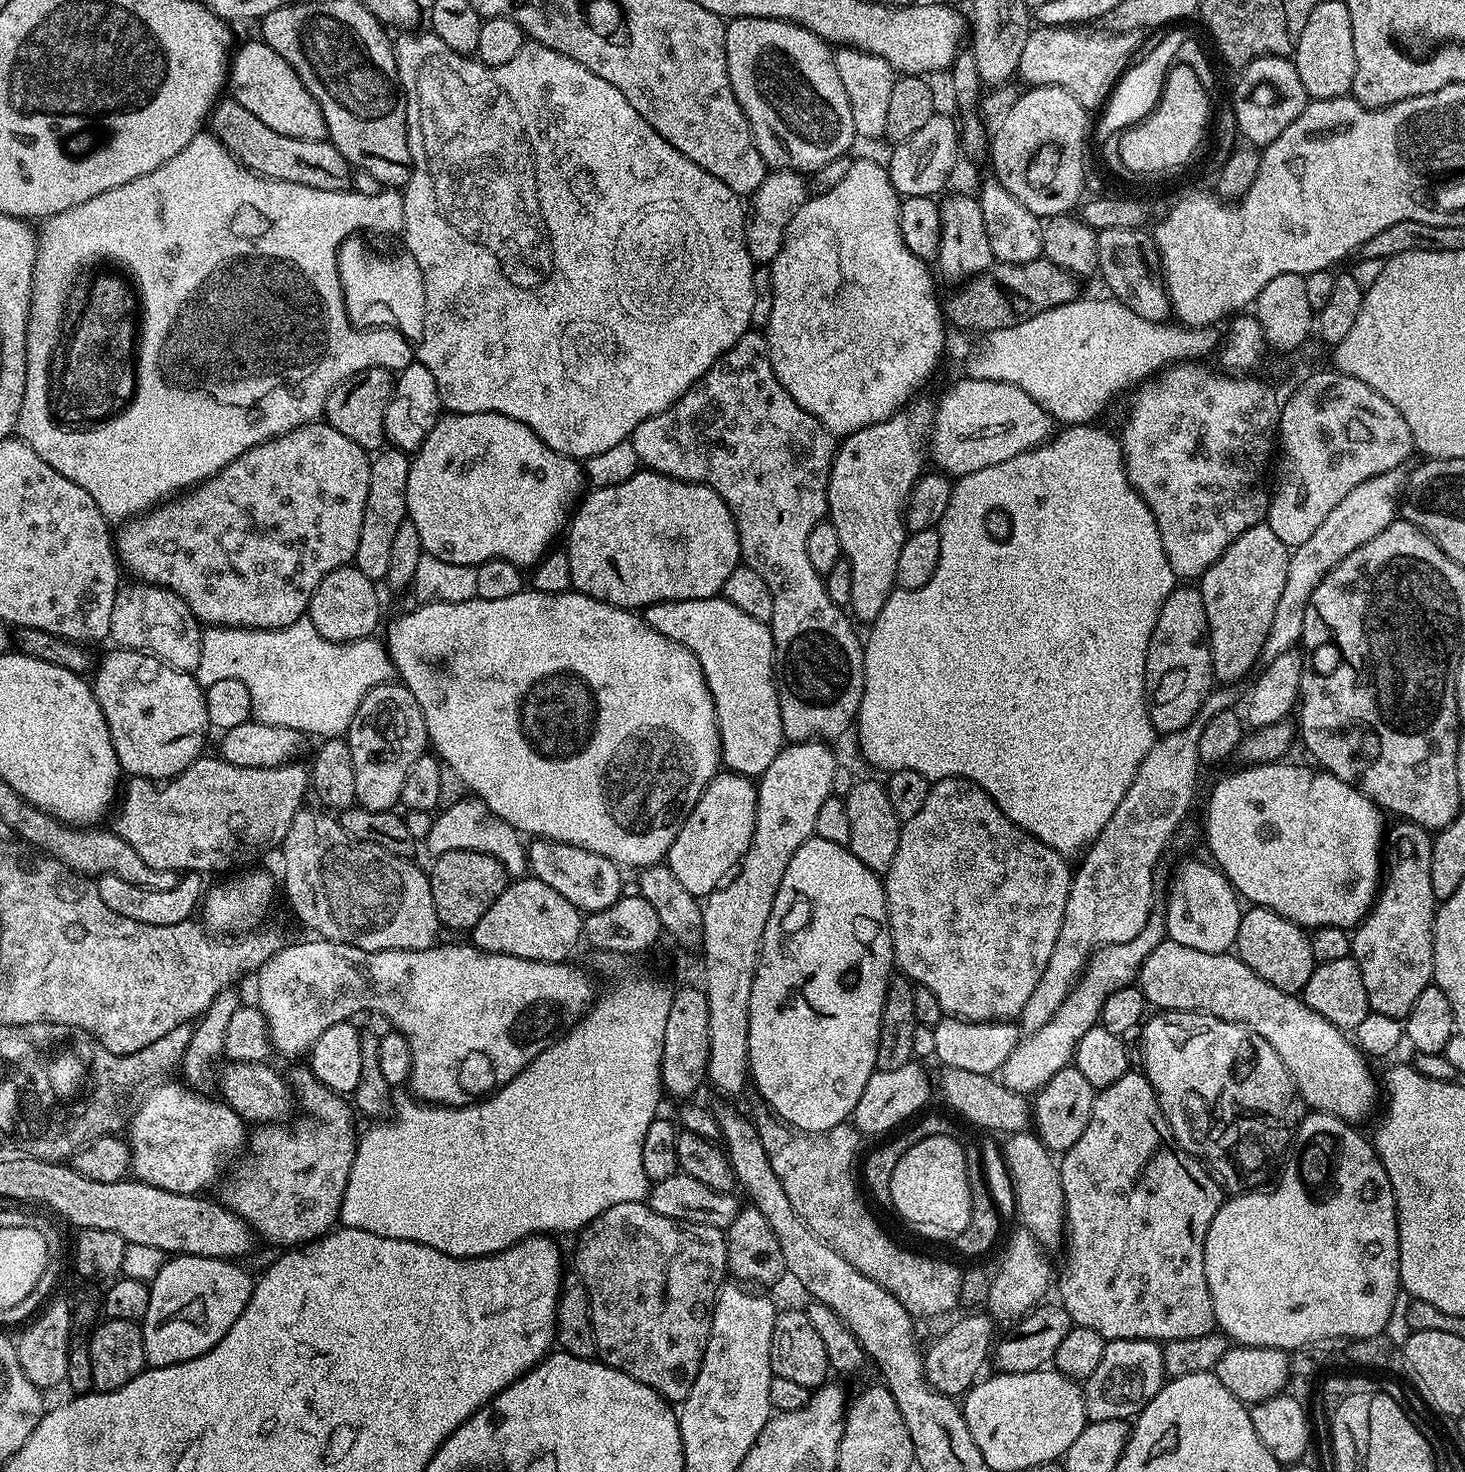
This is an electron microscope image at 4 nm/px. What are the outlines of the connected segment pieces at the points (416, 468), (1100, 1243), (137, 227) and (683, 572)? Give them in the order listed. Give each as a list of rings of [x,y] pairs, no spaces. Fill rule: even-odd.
[[[493,412],[444,414],[437,419],[433,429],[411,457],[410,474],[406,482],[407,519],[412,520],[414,526],[418,526],[418,538],[422,538],[425,553],[442,558],[442,562],[479,566],[488,560],[505,560],[515,568],[528,570],[549,554],[556,535],[559,532],[561,535],[562,529],[569,523],[570,513],[573,511],[574,501],[577,499],[576,491],[580,488],[580,480],[582,484],[582,468],[577,461],[570,456],[560,456],[554,450],[550,450],[550,446],[546,446],[546,442],[542,442],[542,438],[538,438],[538,434],[534,434],[534,430],[530,430],[530,426],[526,426],[506,414],[494,414]]]
[[[1129,1070],[1122,1078],[1118,1078],[1118,1082],[1114,1082],[1110,1086],[1099,1089],[1094,1098],[1094,1106],[1090,1114],[1090,1122],[1086,1122],[1086,1130],[1082,1130],[1082,1138],[1078,1138],[1078,1142],[1074,1142],[1074,1146],[1070,1146],[1070,1150],[1063,1153],[1059,1157],[1060,1177],[1062,1178],[1062,1194],[1064,1195],[1064,1223],[1066,1225],[1066,1247],[1064,1252],[1064,1269],[1059,1269],[1058,1284],[1060,1280],[1060,1296],[1059,1303],[1064,1305],[1064,1309],[1070,1314],[1073,1325],[1078,1328],[1089,1328],[1098,1334],[1104,1336],[1105,1341],[1109,1340],[1154,1340],[1157,1342],[1167,1342],[1169,1340],[1177,1340],[1178,1338],[1202,1338],[1206,1334],[1210,1334],[1217,1327],[1216,1315],[1214,1314],[1214,1306],[1210,1298],[1210,1290],[1206,1282],[1206,1266],[1204,1265],[1204,1247],[1206,1246],[1206,1234],[1210,1230],[1210,1222],[1214,1222],[1214,1214],[1218,1214],[1222,1205],[1225,1204],[1226,1196],[1222,1191],[1221,1185],[1218,1183],[1215,1175],[1196,1157],[1190,1155],[1178,1141],[1174,1138],[1174,1134],[1170,1130],[1170,1126],[1166,1122],[1166,1118],[1162,1114],[1162,1110],[1158,1106],[1158,1098],[1154,1094],[1154,1090],[1150,1086],[1148,1077],[1140,1070]]]
[[[201,134],[201,135],[199,135],[199,136],[196,136],[196,137],[195,137],[195,138],[193,138],[193,140],[192,140],[192,141],[191,141],[191,142],[190,142],[190,146],[186,146],[186,147],[185,147],[185,148],[183,148],[183,149],[182,149],[182,150],[178,150],[178,154],[174,154],[174,158],[170,158],[170,162],[162,162],[162,166],[158,166],[158,170],[150,170],[150,174],[142,174],[142,178],[134,178],[134,182],[126,182],[126,186],[114,186],[114,190],[106,190],[106,194],[98,194],[98,198],[90,198],[90,202],[82,202],[82,206],[74,206],[74,207],[73,207],[73,208],[71,208],[71,209],[70,209],[70,210],[62,210],[62,214],[54,214],[54,215],[53,215],[53,216],[49,216],[49,217],[47,217],[47,219],[45,219],[45,220],[44,220],[44,221],[43,221],[43,223],[41,223],[41,224],[44,224],[44,225],[42,225],[42,226],[41,226],[41,228],[38,228],[38,239],[37,239],[37,242],[36,242],[36,269],[35,269],[35,270],[34,270],[34,274],[33,274],[33,275],[32,275],[32,305],[31,305],[31,306],[30,306],[30,310],[29,310],[29,311],[28,311],[28,333],[27,333],[27,334],[26,334],[26,386],[25,386],[25,387],[24,387],[24,389],[23,389],[23,390],[22,390],[22,410],[18,410],[18,422],[17,422],[17,423],[16,423],[16,431],[15,431],[15,435],[16,435],[16,436],[17,436],[17,437],[19,437],[19,439],[22,439],[22,440],[24,440],[24,441],[25,441],[25,442],[26,442],[26,446],[30,446],[30,450],[34,450],[34,454],[38,454],[38,458],[42,458],[42,462],[46,462],[46,463],[47,463],[47,464],[49,464],[49,465],[50,465],[50,466],[54,466],[54,470],[58,470],[58,474],[62,474],[62,475],[63,475],[63,476],[65,476],[65,477],[66,477],[66,478],[70,478],[70,482],[78,482],[78,486],[82,486],[82,490],[86,490],[86,494],[90,494],[90,498],[94,498],[94,502],[98,502],[98,506],[99,506],[99,507],[100,507],[100,509],[101,509],[101,510],[102,510],[102,514],[103,514],[103,515],[104,515],[104,516],[107,516],[107,517],[108,517],[108,519],[109,519],[109,521],[112,521],[112,522],[123,522],[123,521],[125,521],[125,520],[131,520],[131,519],[132,519],[132,517],[134,517],[134,516],[139,516],[139,515],[141,515],[141,514],[143,514],[143,513],[145,513],[145,512],[147,512],[147,511],[148,511],[148,509],[149,509],[149,508],[155,508],[155,507],[156,507],[156,505],[157,505],[157,504],[159,504],[159,503],[161,503],[161,502],[163,502],[163,501],[165,501],[165,500],[167,500],[167,499],[169,499],[169,497],[171,497],[171,496],[172,496],[172,495],[173,495],[173,494],[179,494],[179,493],[181,493],[181,492],[183,492],[183,491],[185,491],[185,490],[187,490],[187,489],[189,489],[189,488],[194,488],[194,487],[196,487],[196,485],[197,485],[197,484],[201,484],[201,482],[202,482],[202,481],[204,481],[204,480],[208,480],[208,479],[210,479],[210,477],[211,477],[211,476],[213,476],[213,475],[214,475],[214,474],[218,474],[218,473],[219,473],[219,472],[221,472],[221,470],[223,470],[223,468],[225,468],[225,467],[226,467],[226,466],[230,466],[230,462],[234,462],[234,458],[238,458],[238,457],[239,457],[239,456],[240,456],[240,455],[241,455],[241,454],[243,454],[243,452],[245,452],[245,451],[246,451],[246,450],[250,450],[250,449],[251,449],[251,448],[253,448],[253,447],[254,447],[254,446],[255,446],[255,444],[261,444],[261,443],[262,443],[262,442],[266,442],[266,441],[267,441],[267,440],[272,440],[272,439],[274,439],[274,438],[275,438],[275,436],[281,436],[281,435],[282,435],[282,434],[286,434],[286,433],[287,433],[287,432],[289,432],[289,431],[290,431],[290,430],[294,430],[294,429],[295,429],[295,428],[297,428],[297,427],[298,427],[298,426],[302,426],[302,425],[303,425],[303,424],[310,424],[310,423],[313,423],[313,421],[315,421],[315,420],[316,420],[316,419],[317,419],[317,416],[318,416],[318,414],[320,414],[320,413],[323,413],[323,411],[324,411],[324,398],[325,398],[325,396],[329,396],[329,395],[330,395],[330,394],[331,394],[331,392],[332,392],[332,390],[333,390],[333,388],[337,388],[337,387],[338,387],[338,386],[339,386],[339,385],[340,385],[340,384],[341,384],[341,382],[342,382],[342,381],[344,381],[344,380],[345,380],[345,379],[346,379],[346,378],[350,378],[350,377],[351,377],[351,376],[353,376],[353,375],[354,375],[354,374],[358,374],[358,373],[359,373],[359,372],[361,372],[361,371],[362,371],[362,370],[370,370],[370,369],[371,369],[371,368],[388,368],[388,369],[389,369],[389,370],[390,370],[390,371],[391,371],[391,372],[393,372],[393,374],[399,374],[399,373],[400,373],[400,372],[401,372],[401,371],[403,371],[403,369],[404,369],[404,368],[405,368],[405,367],[407,367],[407,365],[408,365],[408,364],[410,364],[410,363],[411,363],[411,362],[413,362],[413,360],[414,360],[414,348],[413,348],[413,345],[412,345],[412,344],[411,344],[411,343],[410,343],[410,341],[408,341],[408,340],[407,340],[407,338],[406,338],[406,337],[405,337],[405,336],[403,336],[403,335],[402,335],[402,334],[401,334],[401,332],[400,332],[400,331],[397,331],[397,329],[396,329],[396,328],[395,328],[395,327],[392,327],[392,326],[390,326],[390,328],[376,328],[376,329],[374,329],[374,330],[373,330],[373,332],[363,332],[363,330],[362,330],[362,329],[360,329],[360,326],[354,326],[354,324],[353,324],[353,321],[351,321],[351,320],[349,320],[349,319],[348,319],[348,314],[347,314],[347,311],[346,311],[346,310],[345,310],[345,309],[344,309],[344,292],[343,292],[343,286],[342,286],[342,285],[341,285],[341,284],[340,284],[340,276],[339,276],[339,266],[338,266],[338,264],[337,264],[337,256],[338,256],[338,254],[339,254],[339,248],[340,248],[340,244],[341,244],[341,243],[343,243],[343,241],[344,241],[344,240],[347,240],[347,239],[348,239],[348,237],[355,237],[355,236],[356,236],[356,235],[357,235],[357,234],[366,234],[366,233],[364,233],[364,232],[385,232],[385,234],[386,234],[386,235],[388,235],[388,236],[392,236],[392,235],[394,235],[394,234],[395,234],[395,232],[396,232],[396,235],[397,235],[397,232],[398,232],[398,230],[400,230],[400,229],[403,229],[403,227],[404,227],[404,193],[403,193],[403,191],[400,191],[400,190],[381,190],[381,191],[378,191],[378,192],[375,192],[375,194],[362,194],[362,193],[361,193],[361,192],[357,192],[357,191],[355,191],[355,190],[345,190],[345,191],[343,191],[343,192],[335,192],[335,191],[334,191],[334,190],[314,190],[314,189],[313,189],[313,188],[311,188],[311,187],[310,187],[310,186],[298,186],[298,182],[282,182],[282,181],[281,181],[281,180],[271,180],[271,179],[270,179],[270,178],[266,178],[266,177],[265,177],[265,176],[260,176],[260,175],[258,175],[258,173],[256,173],[256,172],[252,172],[252,171],[251,171],[251,170],[250,170],[250,169],[248,169],[248,168],[246,168],[246,167],[244,167],[244,165],[243,165],[243,164],[241,164],[241,163],[240,163],[240,162],[239,162],[239,161],[238,161],[238,160],[237,160],[237,159],[236,159],[236,157],[234,157],[234,156],[233,156],[233,155],[232,155],[232,154],[231,154],[231,153],[230,153],[230,152],[229,152],[229,150],[228,150],[228,148],[227,148],[227,147],[226,147],[226,146],[225,146],[225,145],[224,145],[224,144],[223,144],[223,142],[222,142],[222,141],[220,141],[220,140],[218,140],[218,139],[216,139],[216,138],[215,138],[215,137],[214,137],[214,136],[213,136],[213,135],[211,135],[211,134]],[[103,260],[109,260],[109,262],[110,262],[110,263],[112,263],[112,264],[117,264],[117,266],[118,266],[118,267],[120,267],[120,268],[121,268],[121,269],[120,269],[120,268],[117,268],[117,269],[119,269],[119,271],[120,271],[120,272],[121,272],[121,273],[124,273],[124,274],[127,274],[127,275],[128,275],[128,276],[129,276],[129,277],[130,277],[130,280],[131,280],[131,283],[132,283],[132,284],[133,284],[133,285],[134,285],[134,288],[135,288],[135,291],[136,291],[136,292],[137,292],[137,293],[138,293],[138,304],[139,304],[139,307],[140,307],[140,308],[141,308],[141,309],[142,309],[142,316],[143,316],[143,312],[144,312],[144,329],[142,329],[142,330],[141,330],[141,332],[140,332],[140,329],[139,329],[139,332],[138,332],[138,359],[137,359],[137,360],[136,360],[136,392],[135,392],[135,394],[134,394],[134,395],[133,395],[133,396],[132,396],[132,401],[131,401],[131,402],[130,402],[130,403],[129,403],[129,404],[128,404],[128,416],[124,416],[124,415],[122,415],[122,414],[121,414],[121,412],[120,412],[120,420],[116,420],[116,424],[112,424],[112,423],[110,423],[110,422],[109,422],[109,421],[108,421],[108,428],[103,428],[103,427],[102,427],[102,426],[101,426],[101,424],[99,424],[99,423],[97,423],[97,424],[96,424],[96,425],[95,425],[95,426],[88,426],[88,427],[85,427],[85,428],[84,428],[84,429],[83,429],[83,430],[73,430],[73,429],[72,429],[72,428],[71,428],[71,427],[68,427],[68,426],[61,426],[61,425],[60,425],[60,424],[59,424],[59,423],[57,423],[57,421],[56,421],[56,420],[55,420],[55,419],[54,419],[54,400],[53,400],[53,397],[52,397],[52,396],[51,396],[51,395],[50,395],[50,392],[49,392],[49,396],[48,396],[48,367],[50,367],[50,366],[51,366],[51,364],[52,364],[52,348],[56,348],[56,347],[58,347],[58,346],[59,346],[59,344],[60,344],[60,323],[62,323],[62,322],[63,322],[63,320],[64,320],[64,303],[66,303],[66,302],[67,302],[67,300],[68,300],[68,291],[70,291],[70,290],[71,290],[71,288],[72,288],[72,283],[74,283],[74,282],[75,282],[75,280],[76,280],[76,275],[78,275],[78,274],[79,274],[79,272],[80,272],[80,271],[82,271],[82,270],[83,270],[83,268],[92,268],[92,267],[94,267],[94,266],[95,266],[95,264],[100,264],[100,263],[102,263],[102,262],[103,262]]]
[[[641,470],[634,473],[630,478],[626,478],[626,482],[618,482],[618,486],[597,488],[589,491],[589,493],[589,496],[584,501],[582,501],[583,499],[579,501],[574,515],[567,525],[568,546],[566,546],[566,553],[570,564],[571,587],[590,598],[629,610],[643,610],[648,605],[657,604],[663,600],[710,598],[723,593],[726,578],[730,578],[730,574],[734,574],[734,570],[739,568],[742,563],[740,539],[738,538],[738,530],[736,529],[734,518],[730,514],[726,502],[722,502],[722,498],[708,484],[691,484],[685,480],[676,480],[672,476],[663,476],[661,472]]]

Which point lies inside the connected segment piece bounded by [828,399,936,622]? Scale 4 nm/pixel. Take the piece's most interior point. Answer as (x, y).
(873, 472)

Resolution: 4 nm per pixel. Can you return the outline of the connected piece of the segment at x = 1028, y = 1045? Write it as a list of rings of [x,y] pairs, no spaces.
[[[1154,910],[1149,914],[1146,926],[1142,926],[1138,938],[1130,938],[1130,942],[1105,944],[1097,948],[1084,967],[1080,981],[1066,998],[1066,1002],[1058,1006],[1054,1018],[1050,1018],[1050,1022],[1037,1032],[1025,1035],[1014,1050],[1014,1054],[1006,1058],[1002,1069],[1004,1087],[1012,1092],[1035,1094],[1042,1086],[1046,1086],[1046,1082],[1050,1082],[1050,1078],[1054,1078],[1054,1074],[1058,1074],[1058,1070],[1069,1067],[1073,1063],[1082,1034],[1097,1027],[1106,998],[1110,998],[1114,990],[1129,987],[1139,977],[1142,962],[1150,958],[1150,950],[1154,950],[1154,946],[1161,944],[1164,939],[1166,939],[1164,913]]]

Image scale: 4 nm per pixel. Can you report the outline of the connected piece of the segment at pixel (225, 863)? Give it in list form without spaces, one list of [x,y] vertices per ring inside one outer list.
[[[201,758],[171,780],[131,777],[123,785],[115,809],[114,831],[130,842],[130,846],[134,846],[135,852],[142,857],[142,862],[146,862],[146,866],[154,866],[154,870],[170,870],[177,874],[228,874],[255,865],[255,860],[266,855],[271,848],[272,851],[279,849],[286,838],[286,830],[290,830],[290,822],[294,822],[301,808],[305,807],[304,795],[309,795],[309,792],[310,772],[300,762],[279,764],[273,768],[247,768],[219,758]]]

